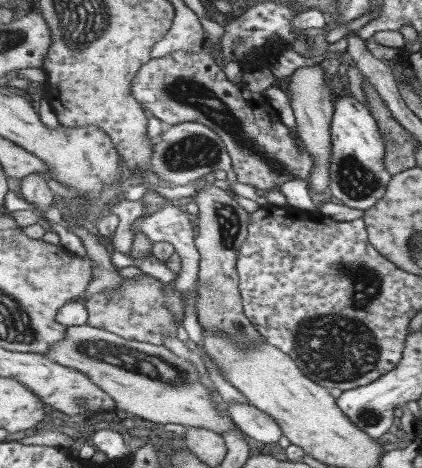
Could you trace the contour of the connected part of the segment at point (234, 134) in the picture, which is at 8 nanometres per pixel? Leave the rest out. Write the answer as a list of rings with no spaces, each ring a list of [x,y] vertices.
[[[175,51],[167,57],[151,58],[135,76],[132,92],[138,102],[159,120],[173,125],[196,121],[216,131],[224,139],[238,183],[271,191],[292,180],[304,180],[306,183],[309,180],[314,164],[298,136],[289,134],[289,129],[279,120],[277,111],[271,107],[265,95],[252,92],[243,83],[229,81],[209,51]]]

